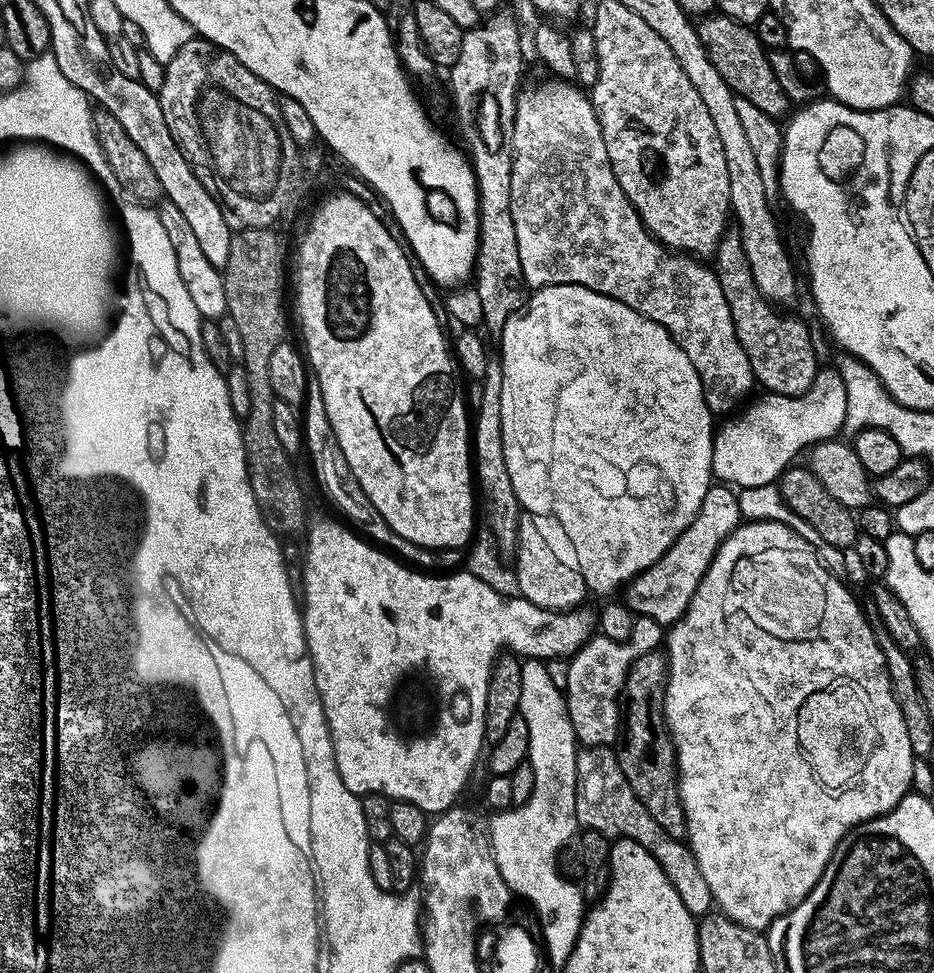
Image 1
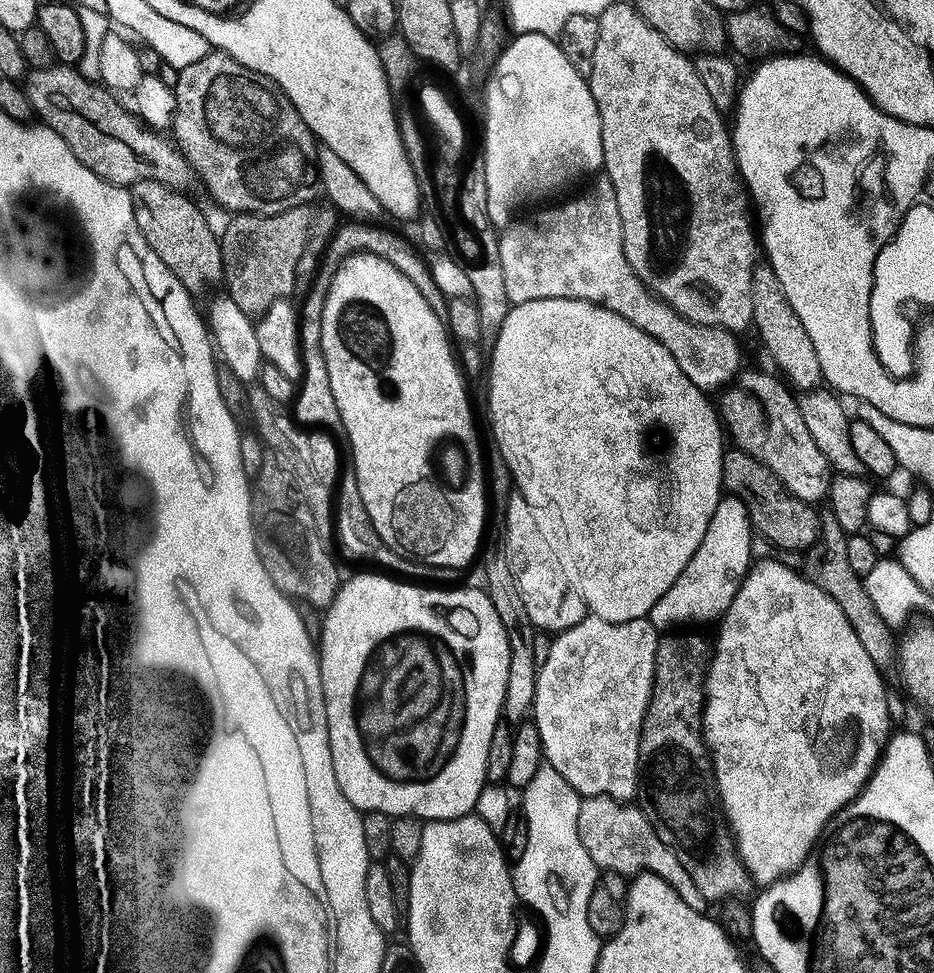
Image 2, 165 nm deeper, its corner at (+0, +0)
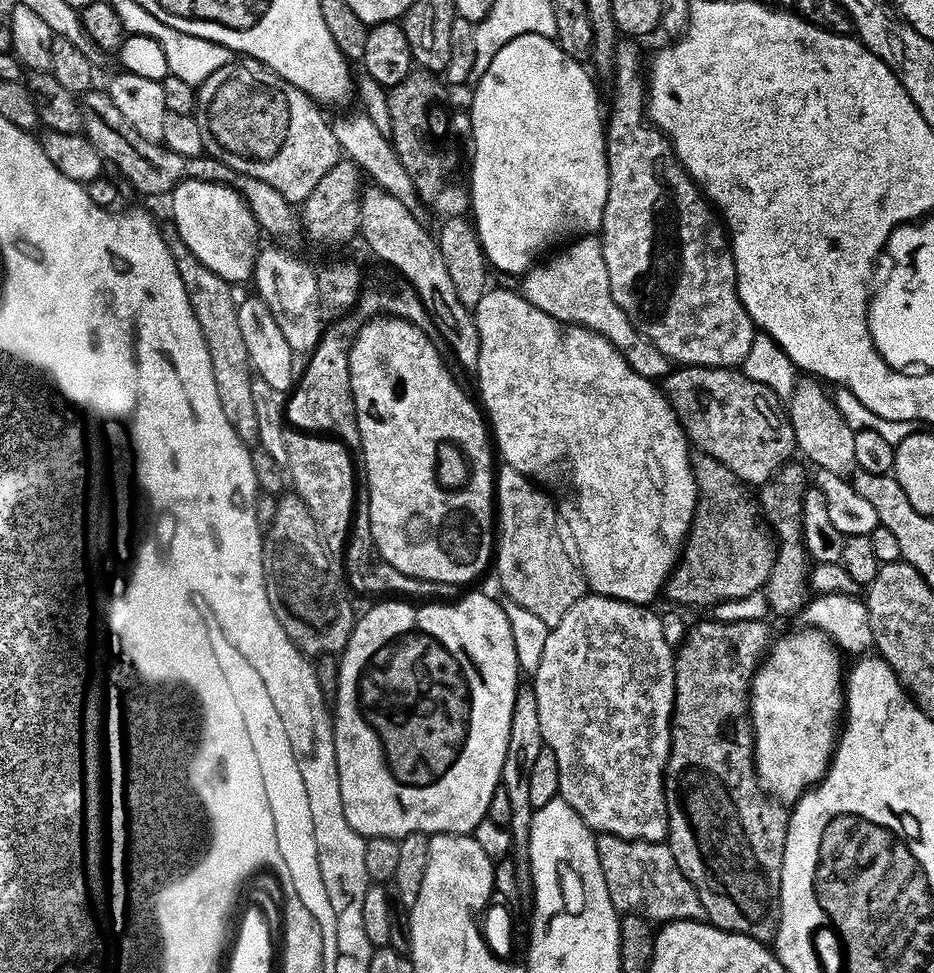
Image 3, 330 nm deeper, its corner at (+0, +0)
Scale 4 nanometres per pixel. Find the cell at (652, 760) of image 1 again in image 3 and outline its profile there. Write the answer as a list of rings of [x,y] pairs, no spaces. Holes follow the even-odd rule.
[[[706,618],[701,624],[687,629],[683,640],[675,649],[674,655],[674,706],[672,707],[672,737],[670,752],[664,767],[664,797],[668,811],[669,850],[674,854],[674,862],[678,862],[678,870],[686,874],[686,878],[694,886],[698,898],[704,907],[707,923],[727,932],[740,932],[761,942],[768,942],[776,935],[776,921],[780,911],[780,875],[782,874],[782,858],[786,846],[789,813],[779,800],[772,799],[760,785],[756,776],[756,760],[752,757],[752,721],[748,715],[748,693],[752,687],[752,675],[760,667],[770,647],[767,623],[764,620],[726,622]]]

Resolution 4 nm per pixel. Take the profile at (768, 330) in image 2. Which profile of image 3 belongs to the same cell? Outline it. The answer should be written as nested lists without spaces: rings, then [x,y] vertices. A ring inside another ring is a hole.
[[[801,379],[792,389],[786,411],[792,423],[799,455],[805,461],[813,460],[819,471],[847,477],[856,468],[854,429],[848,425],[846,418],[842,418],[835,399],[823,387],[827,388],[819,379]]]

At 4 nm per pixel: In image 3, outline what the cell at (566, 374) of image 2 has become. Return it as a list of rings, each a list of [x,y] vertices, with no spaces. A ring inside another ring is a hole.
[[[495,286],[489,287],[474,309],[480,335],[478,366],[474,370],[474,376],[476,376],[477,386],[480,387],[478,400],[486,413],[495,451],[503,463],[509,464],[529,480],[543,486],[554,497],[558,505],[559,519],[566,532],[566,527],[568,527],[568,532],[572,535],[571,547],[574,549],[574,556],[579,563],[580,571],[584,574],[587,587],[595,595],[609,596],[631,604],[651,605],[653,603],[651,600],[656,595],[658,597],[661,595],[677,560],[681,559],[684,542],[692,530],[692,519],[696,513],[696,475],[692,473],[693,453],[688,452],[689,438],[683,426],[680,425],[680,419],[676,417],[675,410],[672,409],[672,401],[657,385],[655,388],[638,369],[632,368],[631,362],[612,345],[614,343],[611,339],[602,337],[581,324],[570,324],[554,318],[528,303],[523,295],[513,292],[507,292],[506,289],[495,288]]]

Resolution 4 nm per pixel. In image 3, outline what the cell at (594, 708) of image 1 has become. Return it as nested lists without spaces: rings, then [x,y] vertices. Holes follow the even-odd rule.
[[[586,594],[566,614],[562,614],[562,622],[551,625],[543,647],[541,662],[534,669],[536,681],[530,687],[538,698],[538,719],[542,721],[542,738],[545,745],[554,750],[554,758],[558,758],[559,799],[567,802],[584,821],[593,833],[614,834],[627,840],[649,840],[659,844],[668,839],[668,811],[664,797],[664,767],[670,752],[672,737],[672,707],[674,706],[674,655],[673,645],[669,644],[664,633],[664,621],[661,613],[651,612],[651,607],[642,604],[631,604],[615,600],[609,596]]]

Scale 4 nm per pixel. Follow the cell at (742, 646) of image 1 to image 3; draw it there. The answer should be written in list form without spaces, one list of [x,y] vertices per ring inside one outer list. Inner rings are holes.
[[[800,626],[797,629],[797,632],[788,632],[771,641],[760,667],[752,675],[752,687],[748,693],[756,776],[764,791],[785,806],[795,805],[828,772],[838,743],[838,729],[846,712],[846,668],[840,665],[840,648],[817,628]]]

